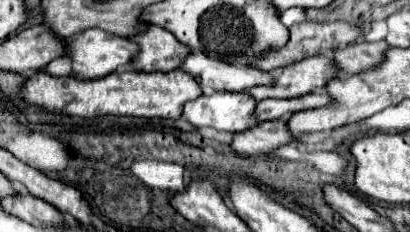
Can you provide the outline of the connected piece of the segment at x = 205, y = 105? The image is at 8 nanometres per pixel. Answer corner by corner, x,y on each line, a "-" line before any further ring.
209,92
209,94
201,94
199,98
187,102
183,106
183,118
193,124
193,126
211,126
215,130
225,130
225,132
243,132
251,126
257,124
257,120
253,120
253,108
255,108
255,100
247,94
247,92

